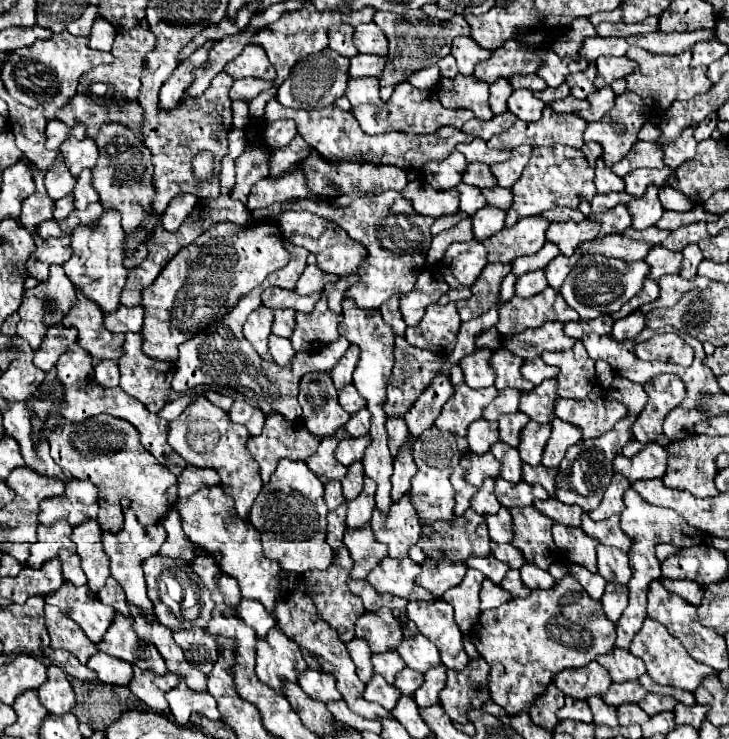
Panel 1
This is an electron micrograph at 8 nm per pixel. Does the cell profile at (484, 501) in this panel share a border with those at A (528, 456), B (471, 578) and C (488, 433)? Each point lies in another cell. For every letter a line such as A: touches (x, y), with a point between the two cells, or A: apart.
A: apart
B: apart
C: apart

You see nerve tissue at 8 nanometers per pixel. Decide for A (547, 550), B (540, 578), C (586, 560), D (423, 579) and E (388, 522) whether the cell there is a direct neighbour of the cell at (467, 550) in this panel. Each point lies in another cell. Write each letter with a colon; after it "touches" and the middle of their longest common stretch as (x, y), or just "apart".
A: apart
B: apart
C: apart
D: touches (444, 560)
E: touches (419, 535)

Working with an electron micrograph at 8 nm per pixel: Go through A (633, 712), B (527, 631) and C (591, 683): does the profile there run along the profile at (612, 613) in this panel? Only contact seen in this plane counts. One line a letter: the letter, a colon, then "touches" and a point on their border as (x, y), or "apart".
A: apart
B: touches (604, 613)
C: apart

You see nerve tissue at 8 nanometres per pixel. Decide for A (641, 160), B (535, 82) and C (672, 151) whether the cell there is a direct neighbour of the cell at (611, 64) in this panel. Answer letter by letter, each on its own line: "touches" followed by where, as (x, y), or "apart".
A: apart
B: apart
C: apart

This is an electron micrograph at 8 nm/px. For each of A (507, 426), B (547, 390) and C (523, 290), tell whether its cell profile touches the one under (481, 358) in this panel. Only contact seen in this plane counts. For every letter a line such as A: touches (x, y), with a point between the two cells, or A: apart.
A: apart
B: apart
C: apart

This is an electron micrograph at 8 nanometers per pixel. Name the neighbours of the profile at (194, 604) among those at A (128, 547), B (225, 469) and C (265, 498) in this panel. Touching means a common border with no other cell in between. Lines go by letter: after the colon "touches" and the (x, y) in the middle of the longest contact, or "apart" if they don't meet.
A: touches (146, 584)
B: apart
C: apart

